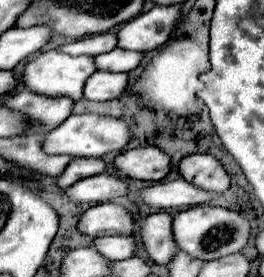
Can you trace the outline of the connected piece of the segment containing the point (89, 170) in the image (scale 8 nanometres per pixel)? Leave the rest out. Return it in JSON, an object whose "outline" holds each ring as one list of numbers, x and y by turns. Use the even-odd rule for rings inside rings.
{"outline":[[74,158,70,166,64,170,64,174,58,178,60,188,68,188,70,184,76,184,84,176,94,176,106,172,106,162,102,158,90,160,90,158]]}

